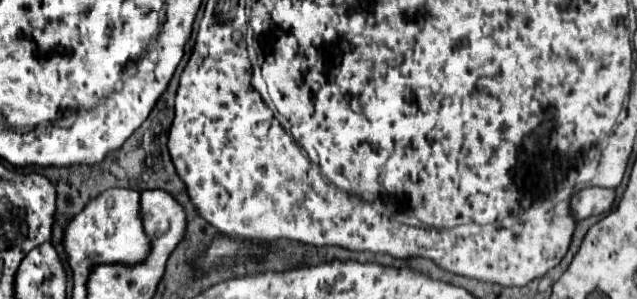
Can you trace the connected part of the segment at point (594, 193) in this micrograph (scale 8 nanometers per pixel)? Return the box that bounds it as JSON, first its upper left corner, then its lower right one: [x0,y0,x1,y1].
[572,187,616,221]

